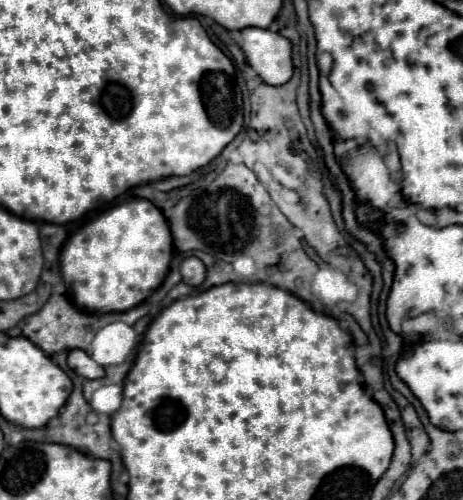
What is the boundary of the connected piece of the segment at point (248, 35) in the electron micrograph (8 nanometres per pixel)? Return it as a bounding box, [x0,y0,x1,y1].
[241,28,293,86]

